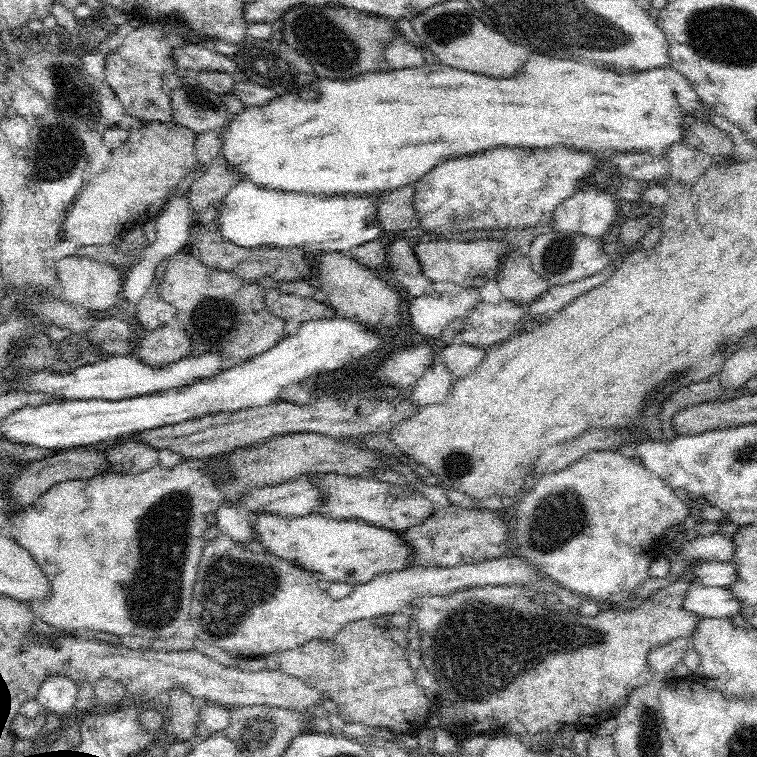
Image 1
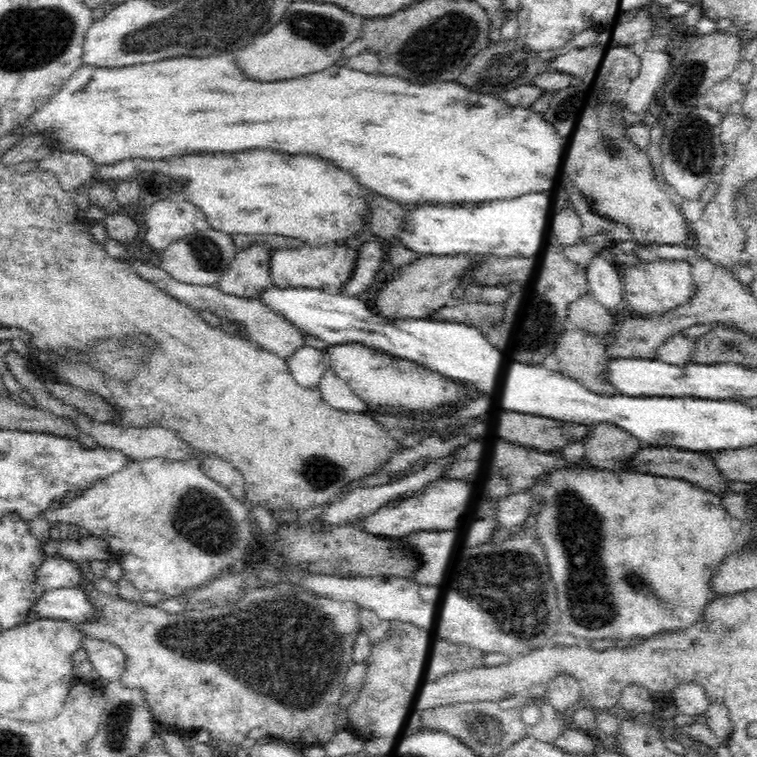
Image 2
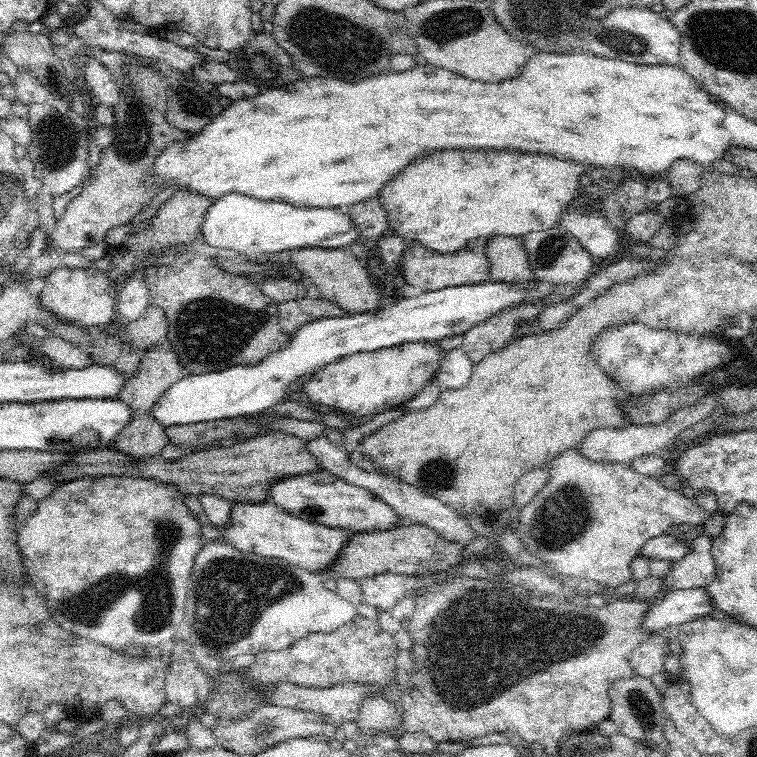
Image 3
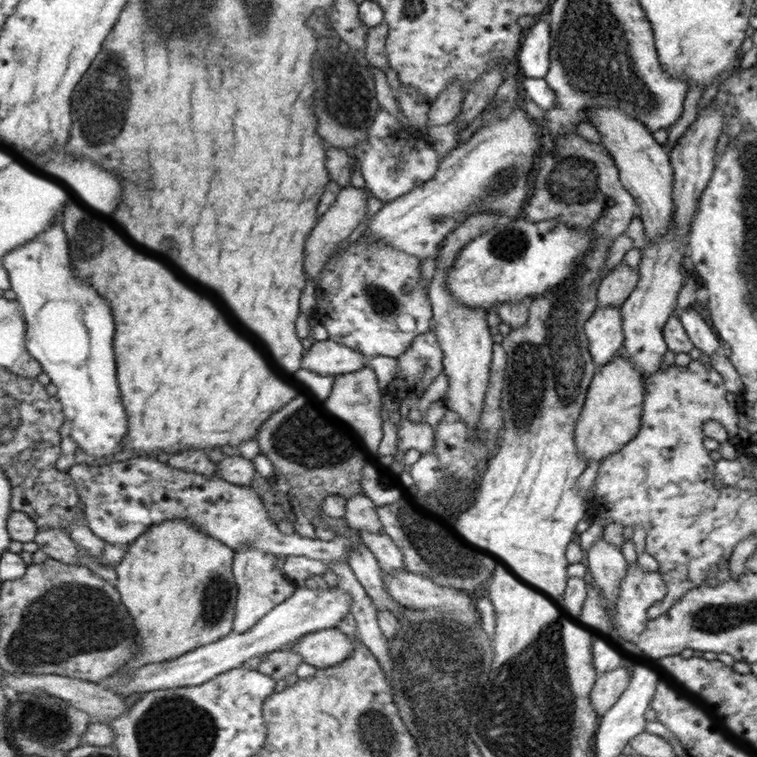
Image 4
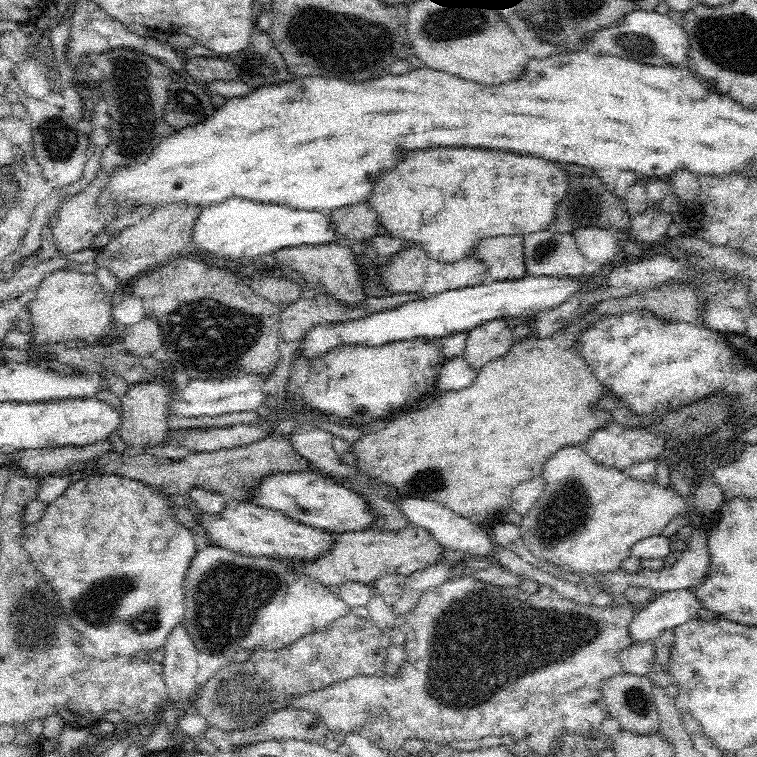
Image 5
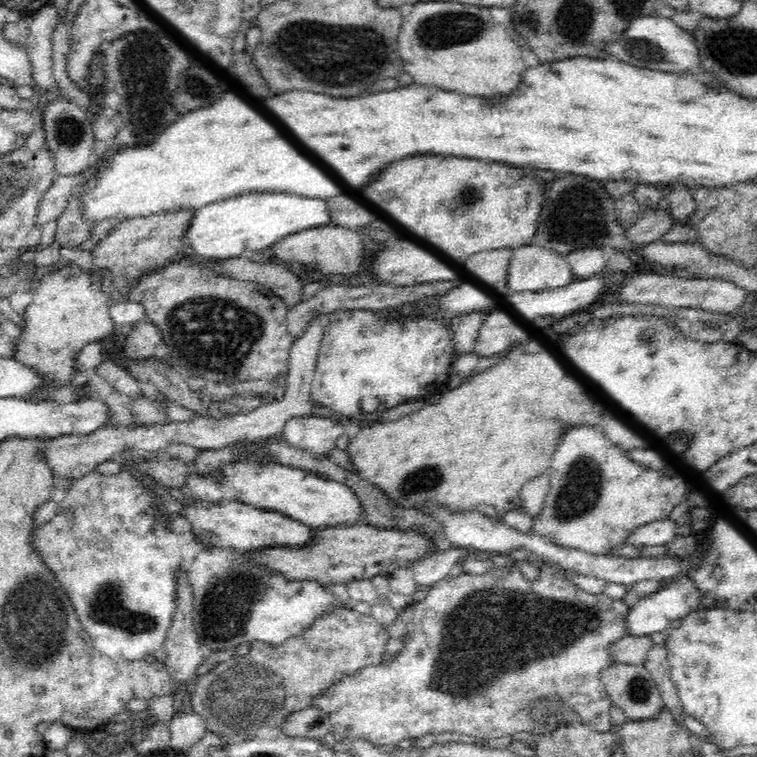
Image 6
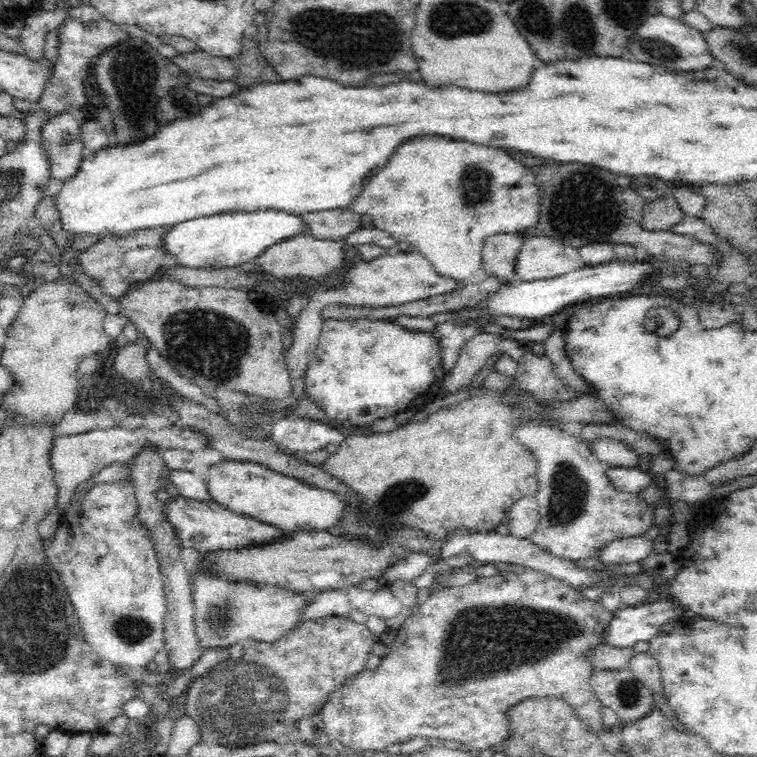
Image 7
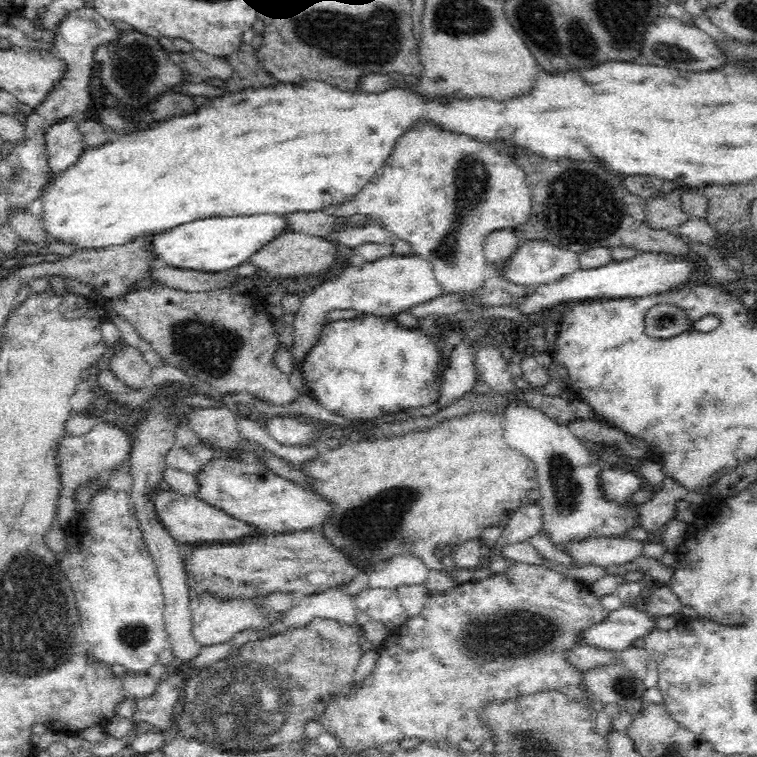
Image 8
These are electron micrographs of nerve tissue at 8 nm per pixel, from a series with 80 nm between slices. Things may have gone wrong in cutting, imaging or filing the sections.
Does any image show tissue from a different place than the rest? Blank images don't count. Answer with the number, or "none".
4

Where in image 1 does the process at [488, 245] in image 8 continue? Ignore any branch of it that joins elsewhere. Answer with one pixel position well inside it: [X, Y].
[519, 284]

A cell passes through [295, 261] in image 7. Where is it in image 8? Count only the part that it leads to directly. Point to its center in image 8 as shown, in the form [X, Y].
[292, 254]

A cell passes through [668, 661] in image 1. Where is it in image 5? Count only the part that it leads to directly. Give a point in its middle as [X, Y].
[638, 660]

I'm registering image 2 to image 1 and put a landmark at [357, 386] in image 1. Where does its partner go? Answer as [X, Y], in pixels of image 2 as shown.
[416, 391]

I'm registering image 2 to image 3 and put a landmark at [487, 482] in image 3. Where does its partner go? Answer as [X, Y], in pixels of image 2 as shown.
[279, 485]

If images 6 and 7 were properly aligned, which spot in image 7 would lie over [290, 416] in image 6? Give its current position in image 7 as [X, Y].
[285, 422]

